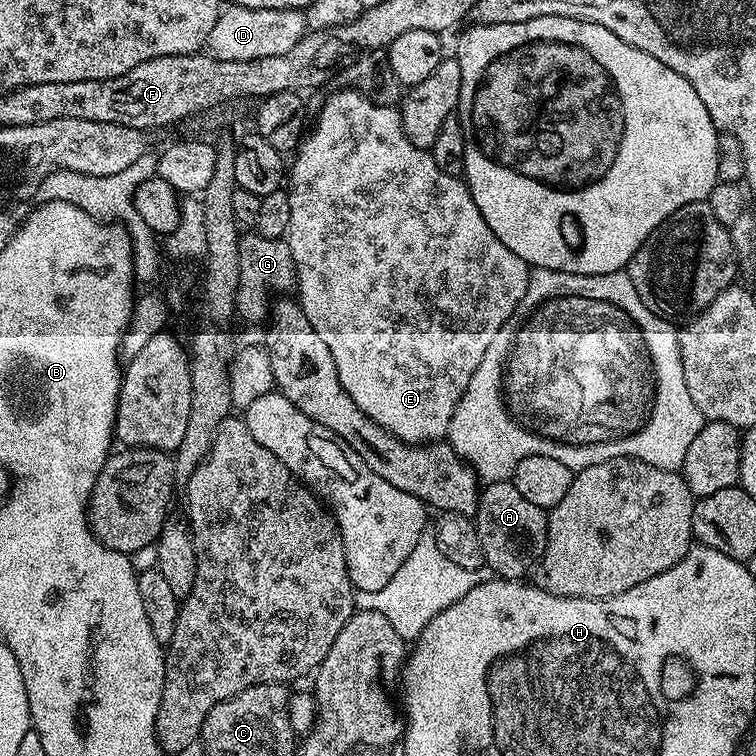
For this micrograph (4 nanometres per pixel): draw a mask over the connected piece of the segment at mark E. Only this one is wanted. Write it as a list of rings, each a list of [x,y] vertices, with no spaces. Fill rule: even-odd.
[[[340,90],[337,96],[332,96],[325,102],[324,109],[316,120],[316,129],[311,132],[312,129],[301,139],[300,147],[294,153],[296,161],[293,164],[291,161],[290,164],[292,188],[287,189],[290,198],[290,226],[286,239],[296,267],[300,308],[318,338],[326,342],[326,350],[330,350],[330,358],[334,358],[340,384],[346,394],[350,394],[358,410],[362,410],[362,414],[369,416],[375,424],[406,444],[439,441],[447,437],[450,418],[466,386],[470,386],[470,378],[474,378],[474,370],[478,370],[478,362],[482,362],[494,334],[498,334],[504,323],[512,319],[514,306],[518,306],[519,299],[528,289],[529,265],[518,258],[514,250],[506,250],[506,246],[498,242],[494,230],[486,226],[486,218],[482,218],[467,183],[459,176],[438,170],[438,162],[434,162],[429,149],[410,143],[395,107],[387,108],[376,104],[359,92]]]

